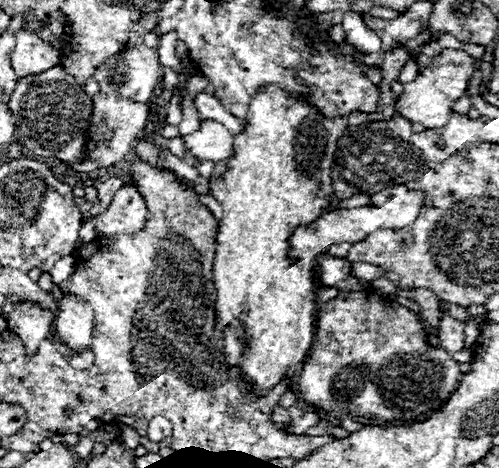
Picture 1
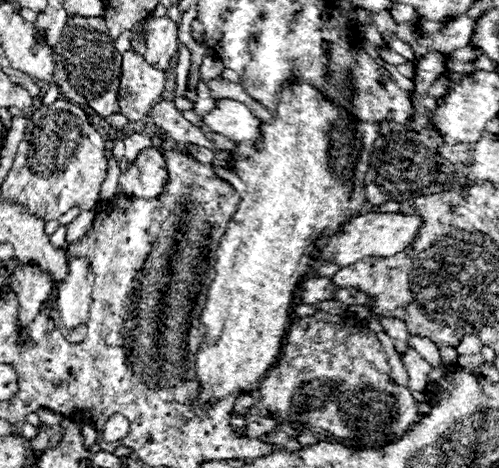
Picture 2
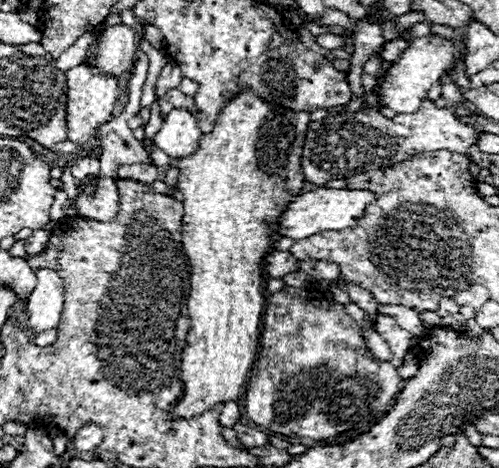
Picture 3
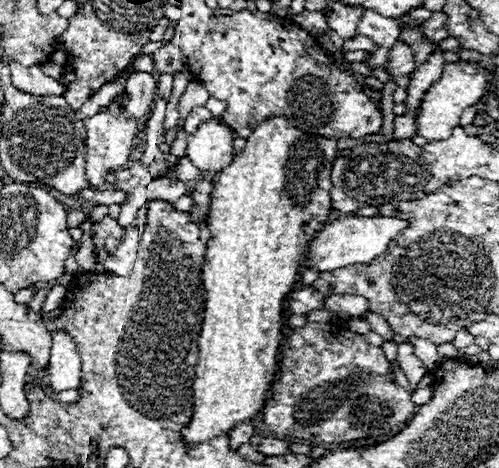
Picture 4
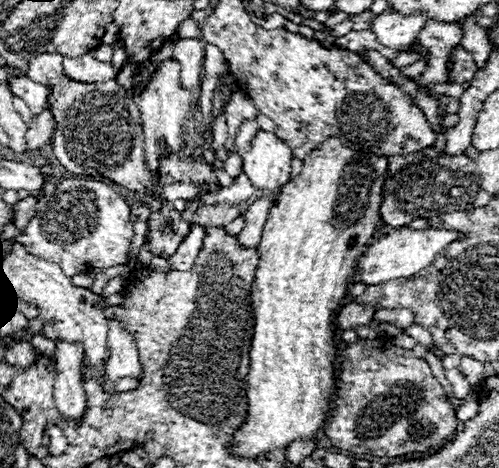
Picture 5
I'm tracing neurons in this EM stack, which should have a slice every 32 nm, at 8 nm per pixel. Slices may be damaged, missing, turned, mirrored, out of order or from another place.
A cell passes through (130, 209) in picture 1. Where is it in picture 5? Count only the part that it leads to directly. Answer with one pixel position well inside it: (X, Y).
(184, 260)

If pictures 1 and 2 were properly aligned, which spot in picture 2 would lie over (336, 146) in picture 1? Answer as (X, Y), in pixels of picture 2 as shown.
(370, 149)

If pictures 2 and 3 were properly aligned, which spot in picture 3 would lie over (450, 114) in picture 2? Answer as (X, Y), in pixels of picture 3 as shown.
(388, 88)

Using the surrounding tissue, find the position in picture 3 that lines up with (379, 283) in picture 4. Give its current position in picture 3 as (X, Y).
(356, 249)

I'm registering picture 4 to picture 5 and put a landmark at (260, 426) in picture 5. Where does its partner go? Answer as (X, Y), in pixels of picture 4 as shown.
(202, 419)

